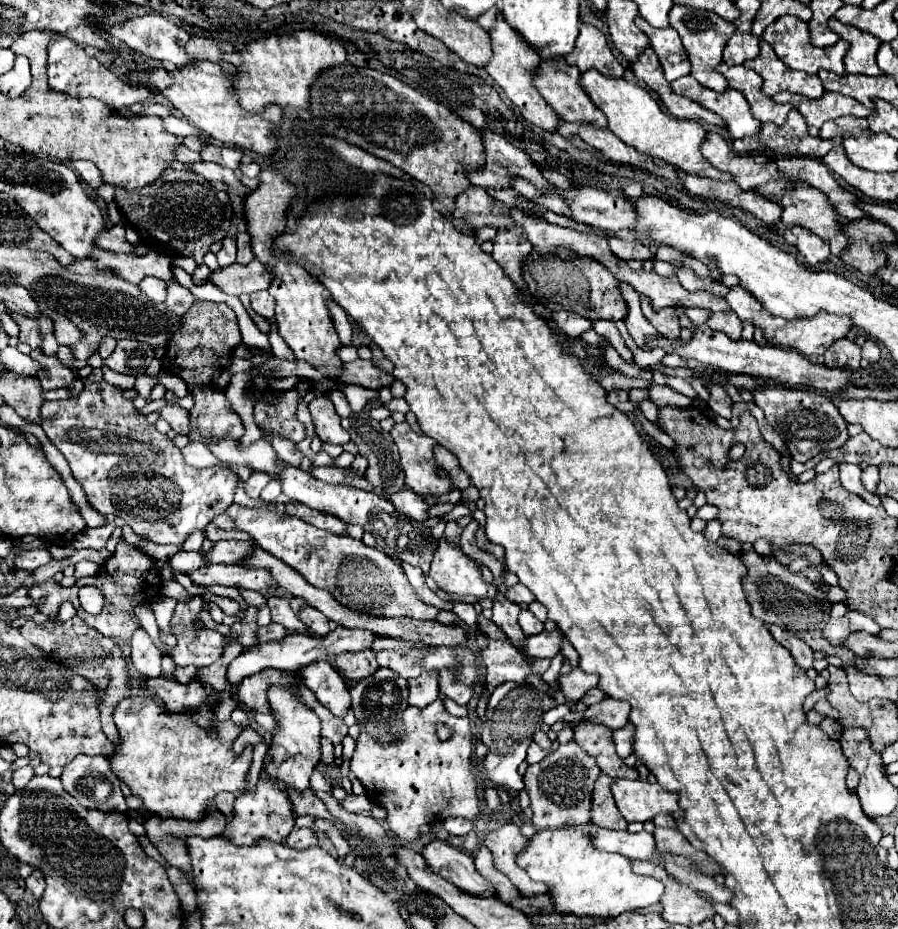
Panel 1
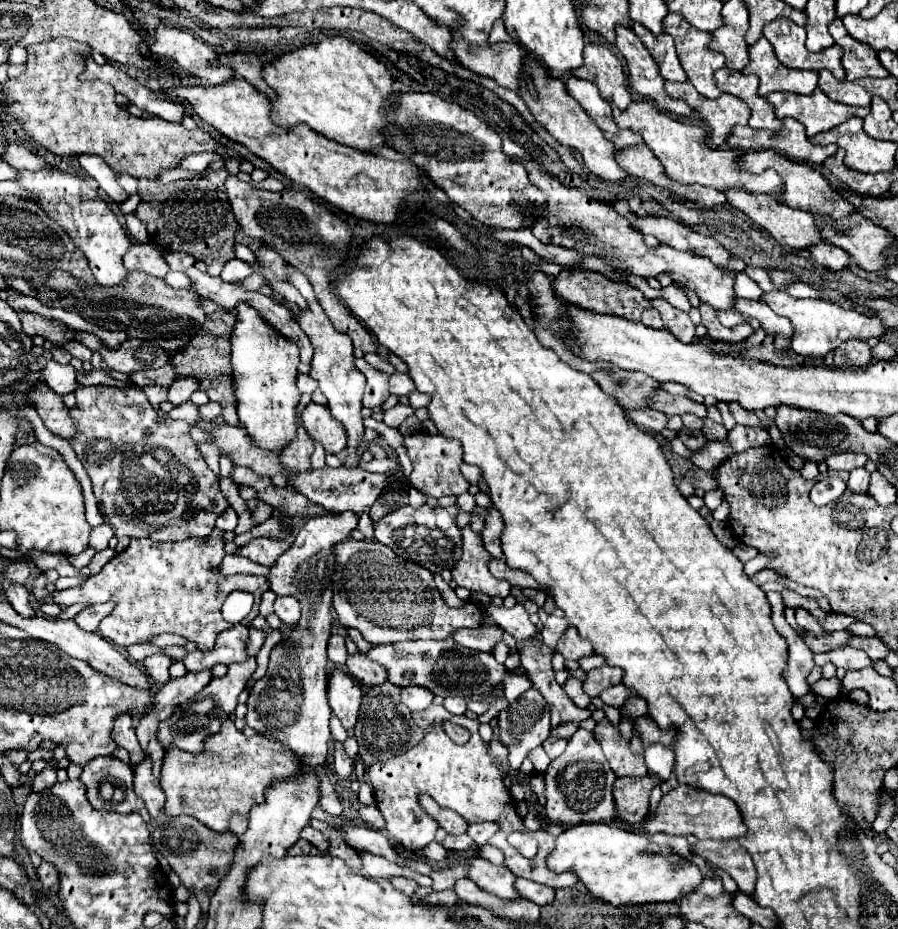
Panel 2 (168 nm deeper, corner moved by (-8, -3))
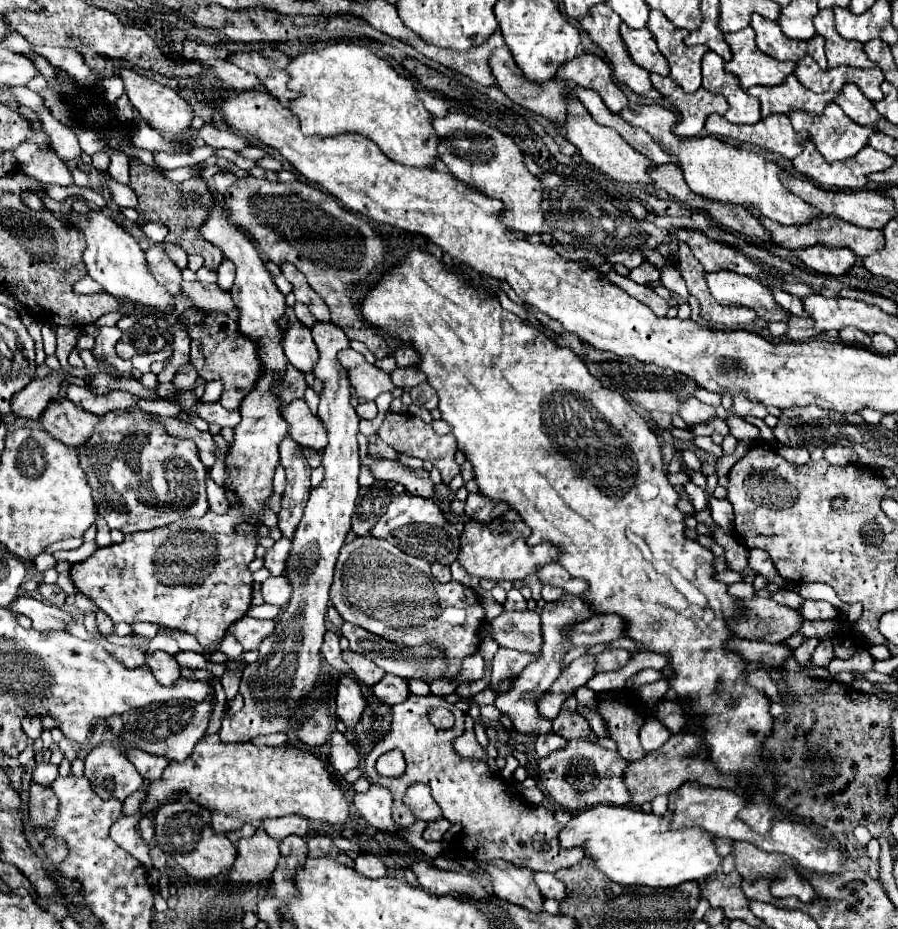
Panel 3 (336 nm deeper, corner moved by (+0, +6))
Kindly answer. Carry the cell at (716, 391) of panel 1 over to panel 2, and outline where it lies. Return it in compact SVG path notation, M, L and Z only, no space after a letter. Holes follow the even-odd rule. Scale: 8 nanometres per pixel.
M729 404L729 410L733 414L733 418L737 420L737 424L743 424L743 426L759 426L759 418L755 416L755 412L749 412L745 408L741 408L739 404Z

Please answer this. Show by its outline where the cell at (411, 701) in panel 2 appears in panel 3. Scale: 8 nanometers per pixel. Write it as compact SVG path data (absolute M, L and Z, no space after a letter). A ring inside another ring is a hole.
M385 675L377 685L373 685L373 695L387 705L397 705L403 703L411 695L411 691L405 679L395 675Z

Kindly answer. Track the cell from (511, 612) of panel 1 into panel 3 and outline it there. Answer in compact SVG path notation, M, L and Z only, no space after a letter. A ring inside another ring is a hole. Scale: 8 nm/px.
M561 711L557 719L553 719L553 733L565 737L565 739L589 739L595 741L595 733L589 729L587 721L579 715L579 713L569 713L569 711Z

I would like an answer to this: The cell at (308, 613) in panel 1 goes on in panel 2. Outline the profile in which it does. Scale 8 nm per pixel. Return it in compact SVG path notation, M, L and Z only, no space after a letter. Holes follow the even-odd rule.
M333 634L329 640L329 660L335 664L345 664L345 660L347 660L345 638L341 634Z

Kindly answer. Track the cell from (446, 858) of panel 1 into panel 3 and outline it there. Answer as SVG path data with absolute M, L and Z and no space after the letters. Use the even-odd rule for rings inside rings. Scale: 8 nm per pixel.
M503 859L481 861L479 867L487 875L491 875L493 893L499 899L521 905L529 911L543 911L543 907L541 907L543 897L537 891L537 885L533 883L533 871L525 871L523 867L517 867Z

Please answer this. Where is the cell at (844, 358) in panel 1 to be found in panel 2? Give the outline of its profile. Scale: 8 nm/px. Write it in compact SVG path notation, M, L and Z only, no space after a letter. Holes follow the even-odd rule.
M847 340L835 350L837 368L861 368L871 362L871 348L865 340Z

